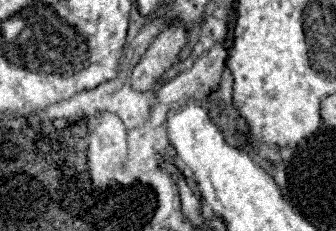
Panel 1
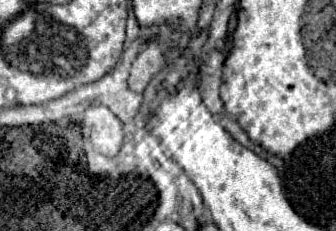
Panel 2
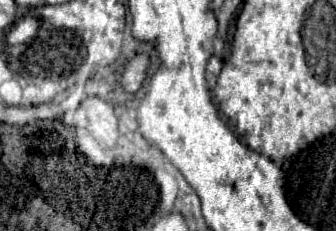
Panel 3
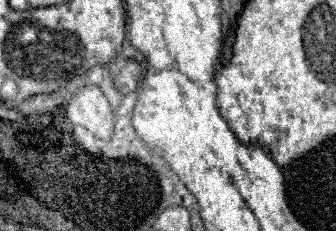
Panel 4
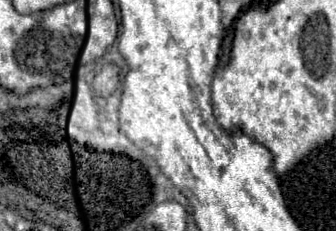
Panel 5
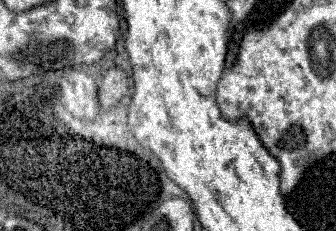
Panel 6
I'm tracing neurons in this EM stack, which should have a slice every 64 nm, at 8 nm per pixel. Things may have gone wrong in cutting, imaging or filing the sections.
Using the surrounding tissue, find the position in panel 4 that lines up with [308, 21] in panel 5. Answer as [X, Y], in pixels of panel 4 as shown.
[313, 21]

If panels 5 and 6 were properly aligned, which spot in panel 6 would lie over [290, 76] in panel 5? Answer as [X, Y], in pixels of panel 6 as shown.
[296, 76]

